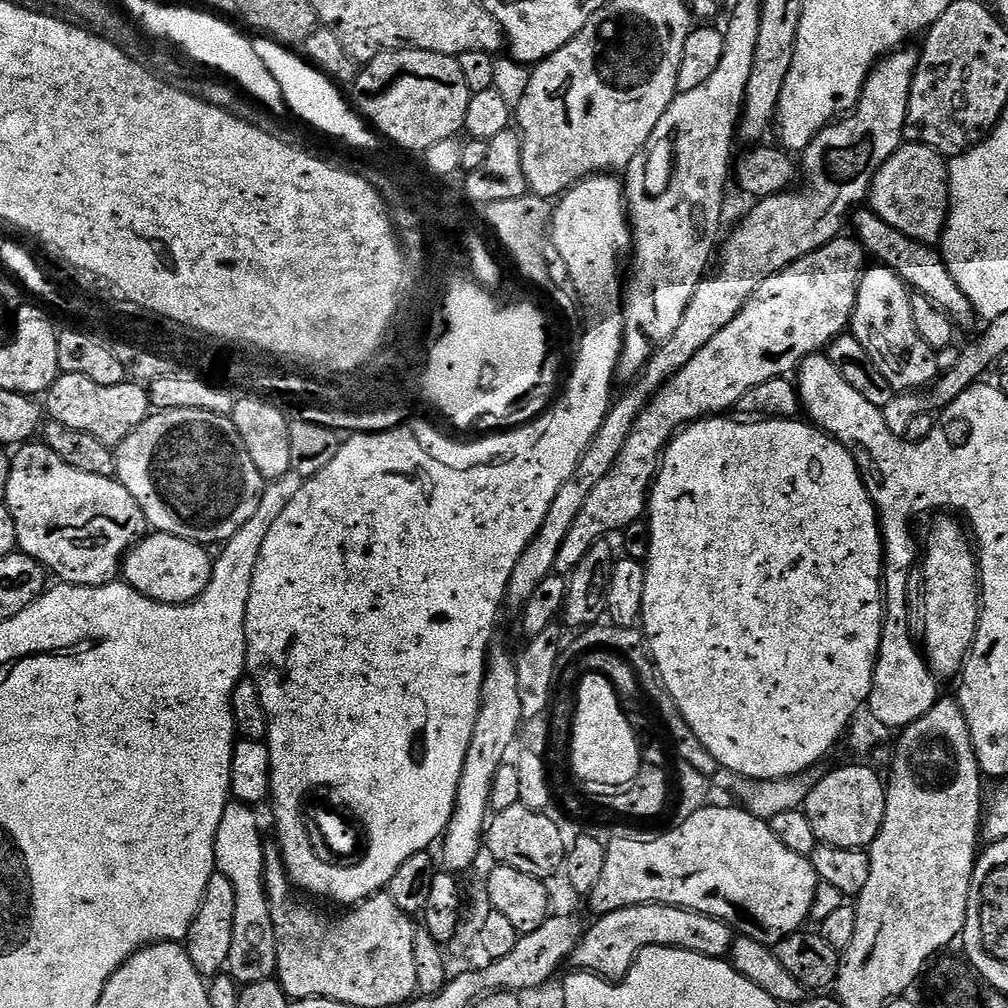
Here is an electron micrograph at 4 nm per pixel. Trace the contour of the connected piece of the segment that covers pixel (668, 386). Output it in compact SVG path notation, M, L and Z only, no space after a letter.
M841 234L818 251L806 254L778 274L766 278L766 282L762 282L762 286L754 290L752 299L744 303L743 310L734 318L734 322L718 330L718 334L714 334L714 338L710 338L710 342L706 342L706 346L702 346L702 350L698 350L698 354L694 354L694 358L690 358L690 362L686 362L686 366L682 366L678 374L669 378L642 409L640 417L630 430L630 438L626 438L626 446L622 446L622 454L618 454L610 474L606 474L606 478L602 478L602 482L598 482L594 490L590 490L586 506L578 510L578 518L574 518L570 534L566 534L566 540L558 550L555 575L571 577L578 562L586 558L590 546L611 537L611 532L623 533L632 523L645 515L648 494L656 479L664 450L680 429L687 428L698 420L727 413L729 411L727 408L735 409L741 398L750 390L754 390L754 386L762 386L762 382L770 382L779 376L787 377L795 373L807 356L823 353L833 340L845 335L852 322L860 277L865 267L866 253L863 244L851 235Z

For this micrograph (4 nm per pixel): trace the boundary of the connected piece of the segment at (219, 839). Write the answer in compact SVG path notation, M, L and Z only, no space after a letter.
M229 801L219 822L214 842L216 871L229 879L234 887L234 931L230 958L226 968L229 975L243 986L259 980L271 980L276 975L276 935L268 909L265 890L265 841L262 842L260 824L251 805Z

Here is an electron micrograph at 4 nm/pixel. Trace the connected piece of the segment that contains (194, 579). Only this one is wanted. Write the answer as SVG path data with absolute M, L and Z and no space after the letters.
M153 531L145 535L140 543L129 550L124 557L122 565L123 583L130 585L134 590L138 590L143 596L150 597L163 604L188 604L206 590L206 586L212 577L213 557L208 557L209 549L202 544L195 544L193 540L171 536L165 532Z

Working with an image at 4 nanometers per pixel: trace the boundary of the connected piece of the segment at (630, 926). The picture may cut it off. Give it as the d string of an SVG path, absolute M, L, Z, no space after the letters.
M639 904L638 906L626 906L622 910L614 910L610 914L593 919L593 921L593 924L589 923L587 927L585 927L583 938L578 942L576 949L572 951L570 964L573 969L581 972L593 972L595 976L601 976L601 978L609 982L619 982L623 980L625 974L630 970L630 966L635 962L638 953L642 950L646 950L647 948L681 948L682 950L690 950L694 954L709 956L715 960L727 957L732 951L734 929L731 924L728 924L725 920L714 918L710 914L702 914L701 912L690 910L689 908L681 908L679 904Z

